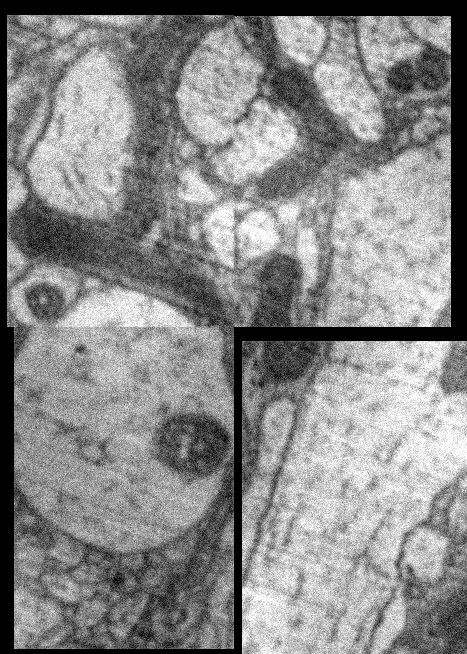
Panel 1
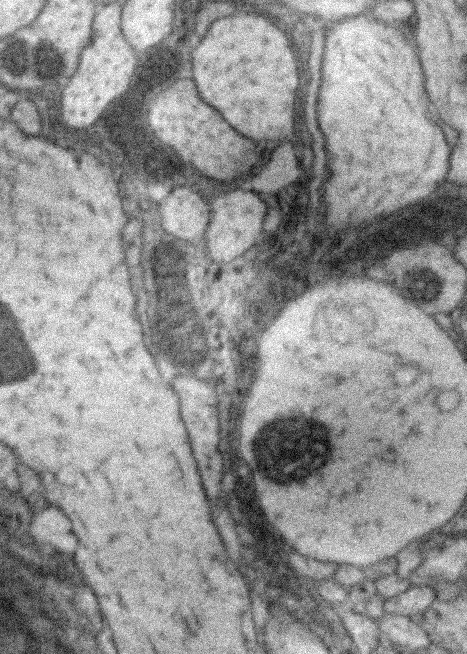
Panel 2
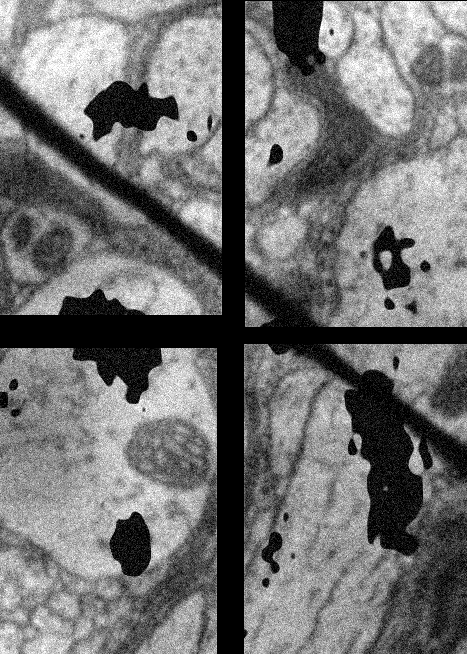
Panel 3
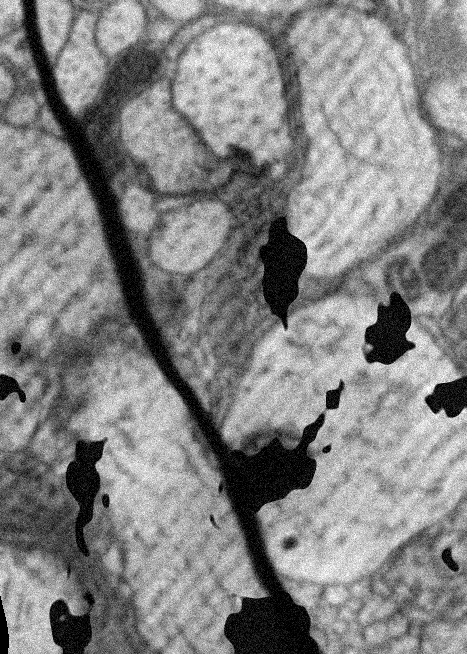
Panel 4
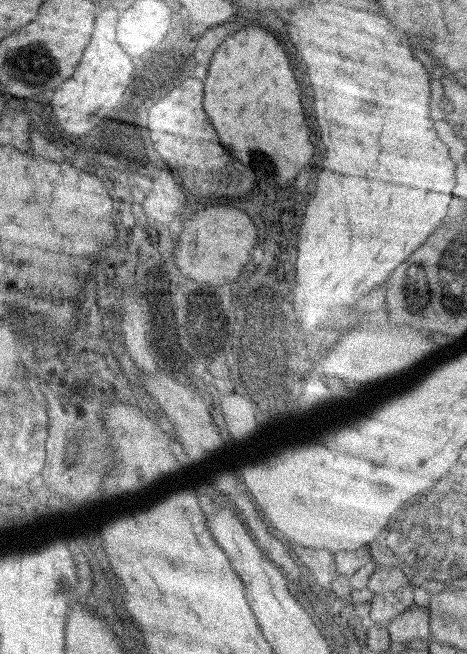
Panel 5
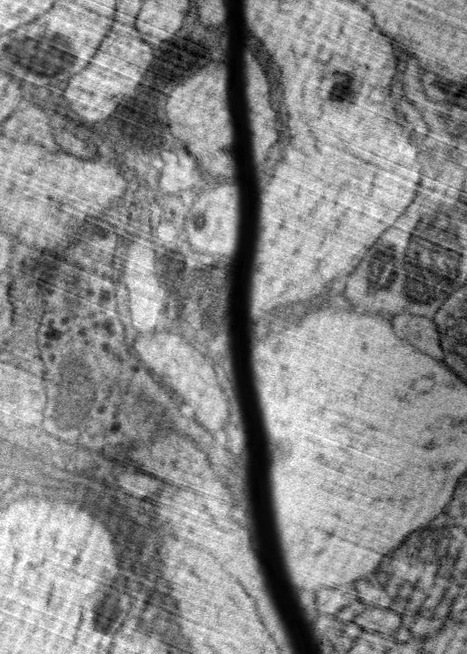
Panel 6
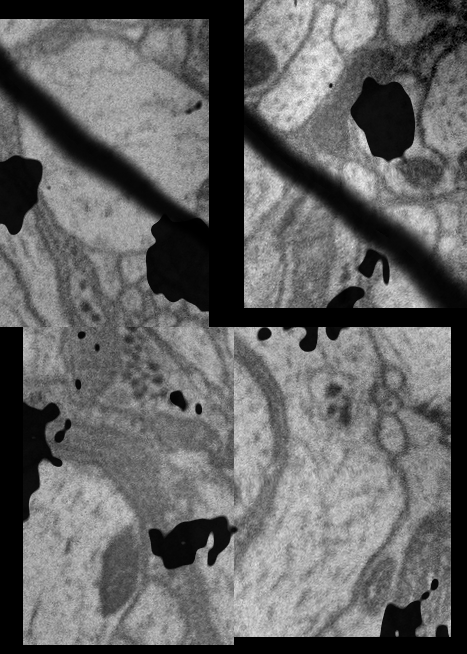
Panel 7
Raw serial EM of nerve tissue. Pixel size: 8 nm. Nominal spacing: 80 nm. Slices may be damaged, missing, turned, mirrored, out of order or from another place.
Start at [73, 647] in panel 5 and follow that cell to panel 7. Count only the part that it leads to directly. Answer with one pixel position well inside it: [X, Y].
[154, 623]

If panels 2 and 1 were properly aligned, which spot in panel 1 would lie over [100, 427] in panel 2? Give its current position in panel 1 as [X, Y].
[374, 440]

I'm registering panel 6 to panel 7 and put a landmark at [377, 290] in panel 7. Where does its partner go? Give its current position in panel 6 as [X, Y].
[132, 337]

